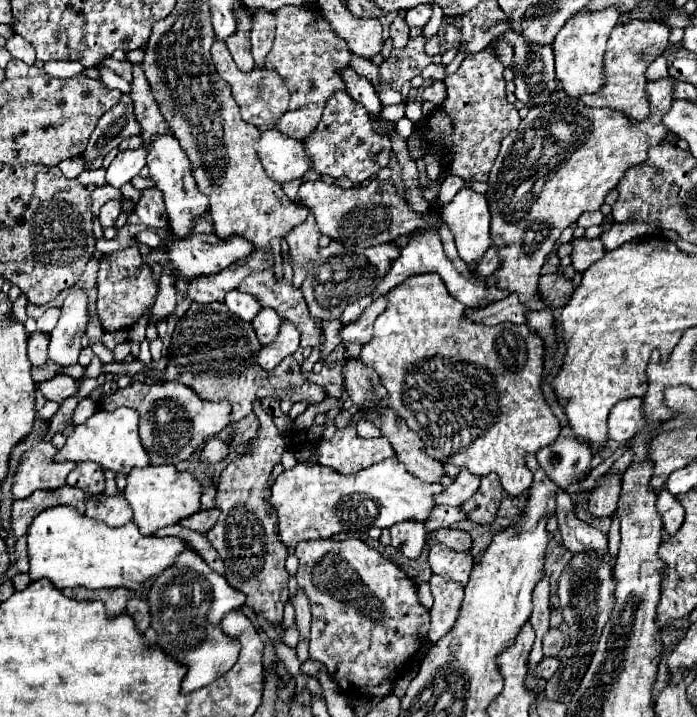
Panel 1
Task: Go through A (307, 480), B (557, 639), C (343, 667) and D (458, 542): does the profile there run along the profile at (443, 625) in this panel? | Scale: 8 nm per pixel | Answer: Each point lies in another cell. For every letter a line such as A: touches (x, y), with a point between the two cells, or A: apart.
A: apart
B: apart
C: touches (428, 628)
D: apart

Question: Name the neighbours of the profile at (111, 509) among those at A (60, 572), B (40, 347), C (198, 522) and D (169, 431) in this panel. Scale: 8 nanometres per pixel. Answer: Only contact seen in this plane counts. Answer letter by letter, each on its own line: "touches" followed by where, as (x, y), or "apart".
A: touches (107, 523)
B: apart
C: apart
D: apart

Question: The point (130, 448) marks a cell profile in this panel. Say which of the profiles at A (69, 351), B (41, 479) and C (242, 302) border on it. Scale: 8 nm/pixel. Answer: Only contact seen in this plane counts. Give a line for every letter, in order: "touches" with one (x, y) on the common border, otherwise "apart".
A: apart
B: touches (63, 461)
C: apart

